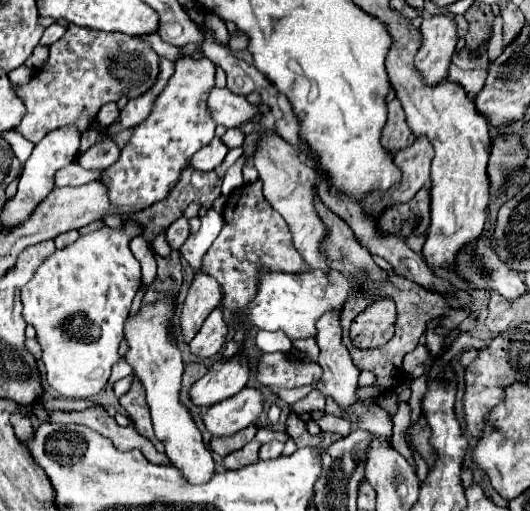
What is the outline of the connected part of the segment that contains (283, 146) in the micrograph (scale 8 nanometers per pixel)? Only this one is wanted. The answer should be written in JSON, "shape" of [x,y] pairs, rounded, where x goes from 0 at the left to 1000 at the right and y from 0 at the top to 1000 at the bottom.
{"shape":[[[494,254],[494,266],[487,274],[487,290],[479,297],[475,317],[479,317],[479,329],[487,333],[487,344],[498,356],[502,391],[513,399],[513,407],[521,407],[532,419],[532,427],[551,446],[558,489],[570,497],[570,505],[589,524],[604,524],[604,528],[619,532],[623,524],[619,524],[611,501],[604,497],[604,470],[615,458],[615,442],[596,423],[592,399],[589,399],[589,391],[592,391],[589,364],[596,352],[596,329],[589,325],[585,313],[574,313],[574,309],[577,305],[562,290],[543,282],[528,262]]]}

